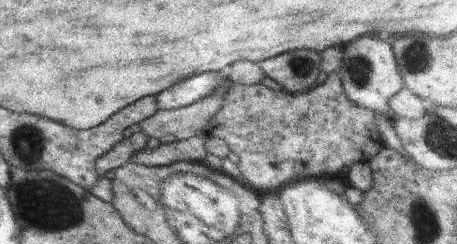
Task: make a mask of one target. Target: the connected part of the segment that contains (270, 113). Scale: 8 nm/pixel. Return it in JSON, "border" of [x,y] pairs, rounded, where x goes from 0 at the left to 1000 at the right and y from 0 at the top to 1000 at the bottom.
{"border":[[[740,291],[724,295],[709,340],[652,385],[589,365],[571,340],[551,352],[510,344],[497,377],[492,430],[462,484],[449,533],[449,553],[466,545],[488,553],[501,611],[525,643],[521,697],[560,779],[591,779],[595,762],[617,762],[617,746],[643,746],[656,730],[735,721],[783,656],[810,656],[836,598],[845,598],[823,520],[823,471],[775,434],[757,402]]]}

